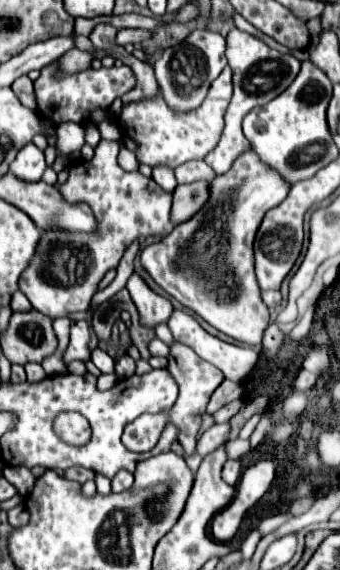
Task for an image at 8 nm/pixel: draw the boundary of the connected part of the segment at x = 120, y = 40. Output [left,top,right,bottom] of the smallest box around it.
[115,29,151,47]

